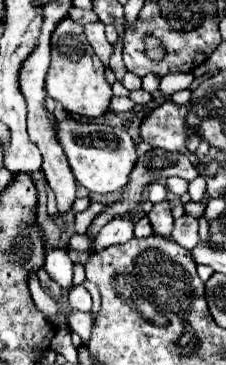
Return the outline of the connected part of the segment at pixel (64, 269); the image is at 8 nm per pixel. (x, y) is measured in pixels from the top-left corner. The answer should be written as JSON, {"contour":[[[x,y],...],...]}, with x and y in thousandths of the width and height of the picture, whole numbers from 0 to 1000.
{"contour":[[[226,685],[208,690],[199,718],[235,718],[208,729],[217,756],[279,789],[323,789],[323,718],[296,701],[296,685]]]}

